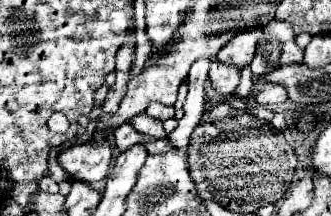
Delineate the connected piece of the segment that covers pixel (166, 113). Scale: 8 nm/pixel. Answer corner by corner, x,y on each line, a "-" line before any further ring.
151,103
145,113
149,113
151,117
157,117
159,121
163,121
163,119
173,117
175,115
175,109
173,107
167,107
167,105
161,105
161,103

